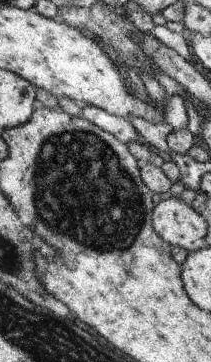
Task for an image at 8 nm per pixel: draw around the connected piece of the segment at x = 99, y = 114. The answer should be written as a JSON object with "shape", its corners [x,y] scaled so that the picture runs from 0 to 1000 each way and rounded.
{"shape":[[[417,287],[389,290],[384,326],[445,340],[445,345],[502,359],[507,367],[536,370],[540,378],[559,381],[583,398],[664,387],[640,351],[630,351],[611,329],[502,312],[469,296]]]}

